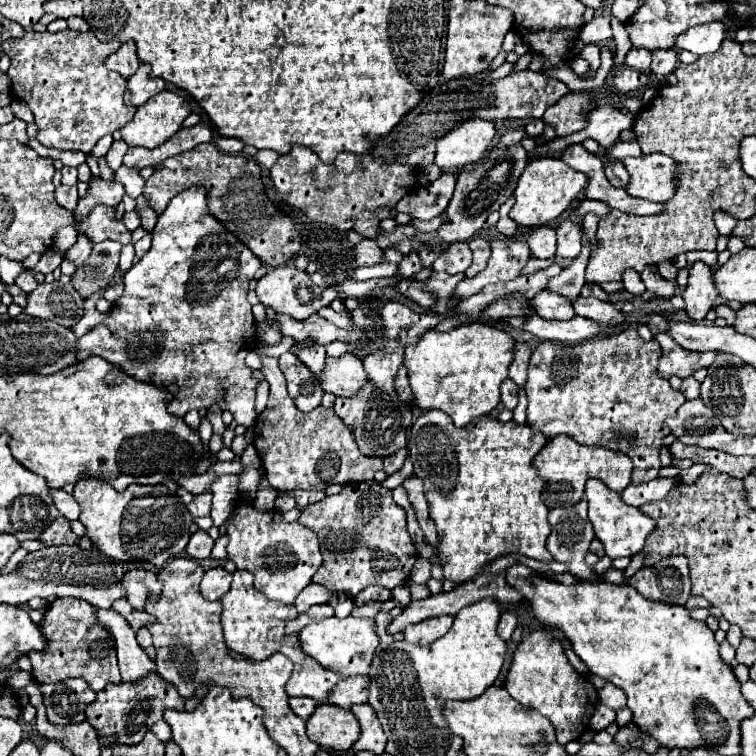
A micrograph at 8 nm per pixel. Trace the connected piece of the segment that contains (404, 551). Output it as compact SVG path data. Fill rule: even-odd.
M377 481L345 485L341 493L303 509L299 523L313 529L321 539L323 563L313 575L313 583L327 587L331 593L343 591L355 597L367 585L393 589L407 583L417 561L417 551L407 533L405 509Z

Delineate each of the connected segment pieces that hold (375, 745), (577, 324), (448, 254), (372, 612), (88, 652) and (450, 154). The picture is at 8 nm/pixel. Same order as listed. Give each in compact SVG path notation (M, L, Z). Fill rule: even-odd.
M367 703L355 705L355 709L351 709L351 711L361 723L361 737L353 745L353 749L355 751L371 751L373 755L381 755L385 751L387 737L385 737L383 729L381 729L371 705L367 705Z
M537 313L527 317L523 329L541 341L561 341L561 343L579 343L609 333L607 327L599 327L595 325L595 321L587 321L583 317L573 317L571 321L547 321Z
M451 243L445 249L445 255L435 261L435 271L445 271L449 275L465 273L465 269L471 265L471 249L467 243Z
M367 603L367 605L361 605L361 607L353 607L351 615L353 617L371 617L373 619L379 613L379 607L381 607L381 603Z
M55 599L47 613L45 621L41 623L43 633L51 637L51 645L47 645L47 653L31 653L33 677L37 683L55 683L63 679L81 677L85 679L93 691L103 691L107 683L119 683L119 667L117 667L117 653L115 641L103 625L99 625L95 617L95 607L83 599Z
M471 117L443 135L437 143L435 163L439 167L455 167L477 163L487 151L495 135L495 125L491 121Z

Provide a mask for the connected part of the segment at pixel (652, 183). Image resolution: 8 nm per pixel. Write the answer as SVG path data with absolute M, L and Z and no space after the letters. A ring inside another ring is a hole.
M661 153L643 157L625 157L625 169L631 179L627 193L631 197L665 203L675 195L675 161Z

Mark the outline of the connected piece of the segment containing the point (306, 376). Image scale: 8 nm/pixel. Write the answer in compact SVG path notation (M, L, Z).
M293 353L281 355L279 367L287 379L289 397L295 401L299 411L307 413L307 411L313 411L315 407L321 405L321 397L325 393L321 389L321 383Z

